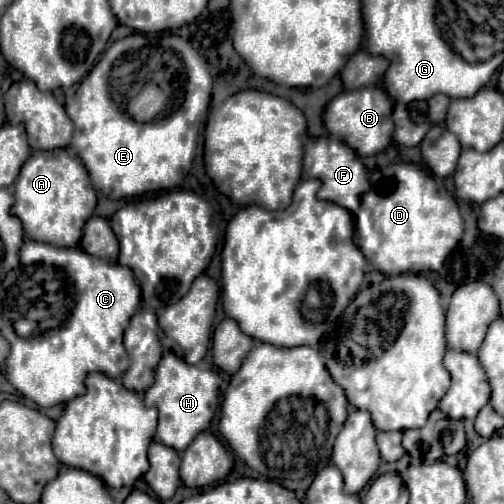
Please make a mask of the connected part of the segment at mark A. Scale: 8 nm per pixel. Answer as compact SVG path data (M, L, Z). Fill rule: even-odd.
M66 148L32 154L14 184L14 198L12 214L20 218L24 236L62 248L78 246L84 222L92 216L96 206L96 190L92 188L86 168L80 160L72 158Z

